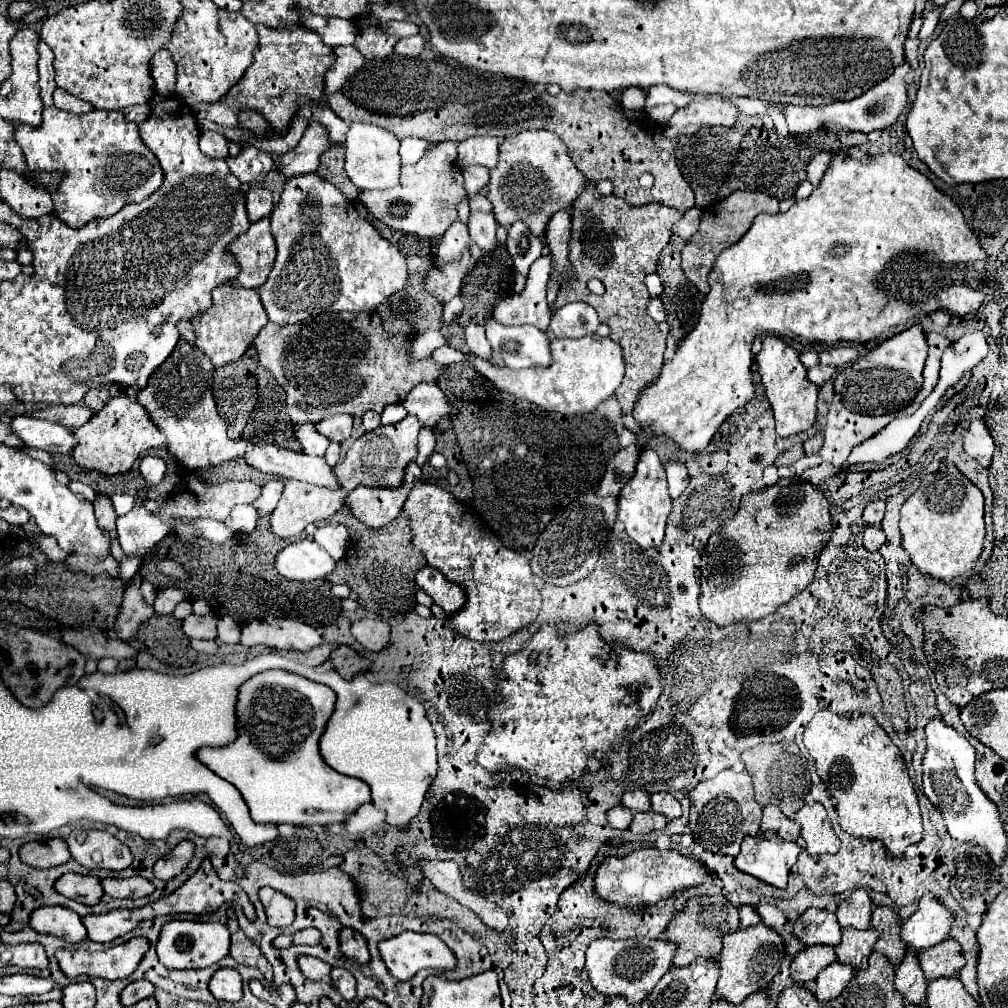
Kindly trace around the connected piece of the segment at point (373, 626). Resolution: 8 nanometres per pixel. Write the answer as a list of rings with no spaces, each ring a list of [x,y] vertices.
[[[360,619],[352,623],[352,635],[356,641],[374,653],[384,651],[390,645],[390,625],[374,619]]]

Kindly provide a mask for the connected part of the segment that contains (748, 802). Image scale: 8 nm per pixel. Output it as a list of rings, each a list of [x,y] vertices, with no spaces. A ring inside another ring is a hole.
[[[726,769],[718,777],[708,779],[698,783],[690,791],[690,833],[696,843],[700,843],[706,851],[716,853],[716,855],[732,855],[736,857],[740,853],[740,843],[746,835],[758,835],[760,829],[760,817],[762,817],[762,805],[756,803],[754,793],[752,793],[752,781],[746,771],[732,771]]]

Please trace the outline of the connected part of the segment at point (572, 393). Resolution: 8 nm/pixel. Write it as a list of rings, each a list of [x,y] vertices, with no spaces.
[[[596,333],[580,337],[580,339],[552,339],[550,341],[552,363],[548,367],[530,367],[530,369],[508,369],[494,367],[490,361],[474,354],[464,354],[448,345],[442,345],[432,353],[432,361],[438,365],[450,365],[462,361],[470,361],[473,367],[480,369],[488,379],[502,391],[508,391],[516,397],[536,403],[538,407],[562,413],[562,415],[582,415],[594,411],[602,401],[606,401],[624,379],[624,359],[620,345],[612,343],[610,337],[602,339]]]

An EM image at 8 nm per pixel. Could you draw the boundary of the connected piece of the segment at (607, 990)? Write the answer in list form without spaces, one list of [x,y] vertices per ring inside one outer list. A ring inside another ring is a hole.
[[[596,939],[590,943],[586,951],[586,969],[592,987],[606,997],[624,997],[630,1005],[640,1005],[642,999],[652,991],[652,987],[664,977],[664,973],[672,967],[672,957],[676,953],[676,945],[668,941],[656,939],[628,939],[628,941],[612,941],[612,939]]]

